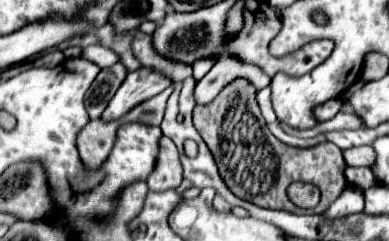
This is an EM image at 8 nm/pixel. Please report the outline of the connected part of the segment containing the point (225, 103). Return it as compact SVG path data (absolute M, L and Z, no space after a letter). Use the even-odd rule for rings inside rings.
M236 78L226 88L222 88L222 92L216 96L214 102L210 102L206 106L196 104L194 126L200 132L200 136L204 138L204 142L208 144L210 152L214 154L220 176L226 180L226 184L232 188L232 192L258 206L278 208L278 210L286 210L292 214L320 214L350 186L350 182L344 176L346 162L344 162L342 150L338 146L328 142L328 144L318 144L314 148L302 150L302 148L286 146L270 134L270 130L266 128L266 122L260 114L258 102L256 102L256 88L250 82L246 82L244 78ZM232 102L244 102L244 112L242 114L238 112L238 116L230 116L230 144L226 146L222 126L224 126L228 110L232 108ZM296 180L310 182L320 188L322 198L314 210L296 208L288 200L286 188Z

